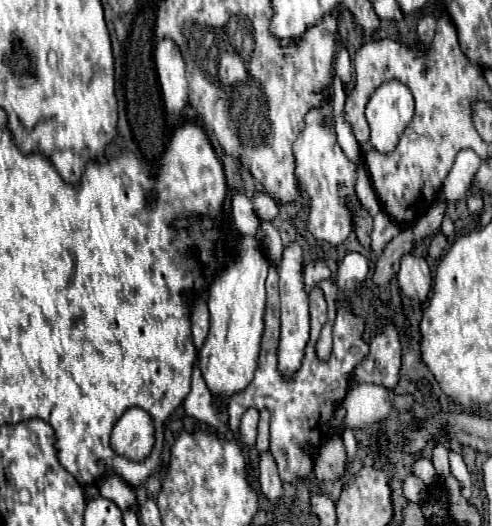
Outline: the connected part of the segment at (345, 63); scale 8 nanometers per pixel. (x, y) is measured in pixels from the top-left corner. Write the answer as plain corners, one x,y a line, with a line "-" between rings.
339,49
337,57
335,57
335,75
341,77
343,85
347,85
351,81
351,59
349,59
349,51
347,49

